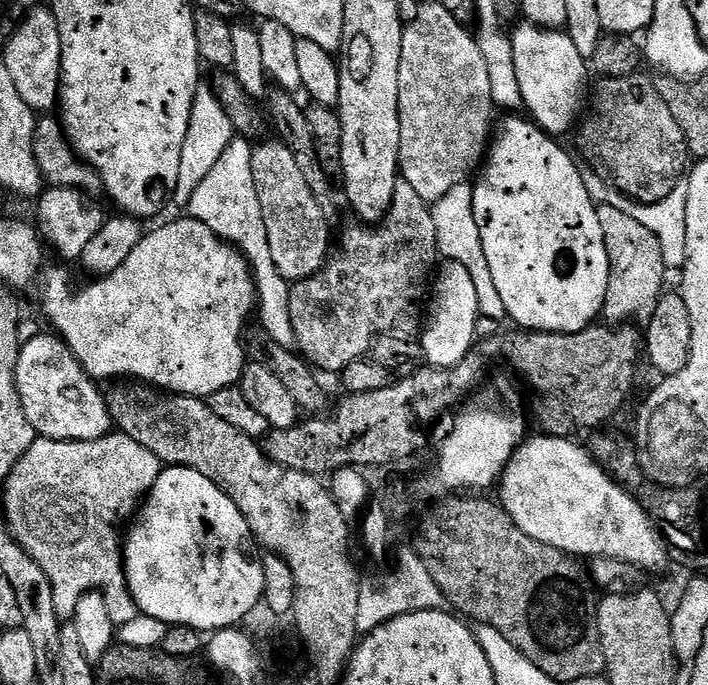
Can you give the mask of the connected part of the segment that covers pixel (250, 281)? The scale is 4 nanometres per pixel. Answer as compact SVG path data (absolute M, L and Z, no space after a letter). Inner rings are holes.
M183 218L184 220L172 220L161 228L156 228L152 233L141 235L138 246L130 253L130 258L118 266L108 276L93 279L93 284L84 284L81 288L72 289L72 280L64 268L52 268L48 277L44 280L44 316L53 324L55 335L63 340L64 345L74 354L76 361L86 370L86 374L97 382L104 380L115 381L117 378L131 378L136 382L143 382L153 388L167 390L178 396L199 396L207 398L218 390L239 385L240 375L246 367L246 325L249 323L248 315L253 315L257 307L256 282L252 274L252 268L236 245L221 240L216 236L210 226L206 226L201 220Z

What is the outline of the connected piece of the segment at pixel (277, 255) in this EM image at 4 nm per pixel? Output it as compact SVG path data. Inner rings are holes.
M271 139L265 144L257 143L252 149L254 186L258 194L258 202L262 206L262 222L266 222L271 257L274 258L278 273L282 274L282 278L289 282L305 280L321 271L330 256L330 248L328 252L328 220L324 217L327 216L326 210L314 198L314 194L310 194L310 186L306 186L306 178L302 178L302 170L298 170L298 162L294 162L294 154L290 154L288 147L280 143L279 139Z

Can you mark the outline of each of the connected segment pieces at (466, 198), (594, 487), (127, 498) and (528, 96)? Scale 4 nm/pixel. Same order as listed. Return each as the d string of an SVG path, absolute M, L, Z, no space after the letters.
M465 182L454 186L448 194L437 201L432 208L436 247L444 260L462 262L474 278L474 287L478 294L478 306L481 317L487 320L504 320L508 315L506 306L502 306L502 297L494 286L494 277L490 275L490 266L486 263L486 254L482 254L482 238L478 234L478 222L474 222L474 202L472 201L471 183Z
M536 434L533 440L532 437L525 439L504 467L504 474L498 481L499 503L504 505L510 518L514 518L518 530L526 530L530 538L546 542L546 546L554 546L573 558L588 556L618 560L625 566L634 564L650 572L662 571L670 564L670 549L652 523L652 517L644 511L643 504L634 498L633 493L617 484L604 467L592 459L587 447L579 448L576 442L572 438L543 434Z
M119 430L90 442L38 438L34 446L30 446L30 450L22 454L2 489L4 512L8 515L6 523L12 537L22 545L26 554L30 554L30 558L50 580L54 592L54 610L58 610L61 621L71 621L78 602L86 593L95 591L101 592L106 598L106 610L110 610L113 624L125 624L138 614L136 603L128 589L128 580L124 577L120 523L124 519L127 521L137 511L154 482L158 482L161 471L162 465L157 456L150 454L146 446L134 442L134 438L125 436Z
M520 22L515 27L510 32L514 50L514 74L518 74L518 90L522 90L527 115L549 136L563 137L563 132L570 131L572 127L573 131L577 127L586 108L586 97L590 92L590 68L586 58L578 54L567 31L539 28L531 22Z

